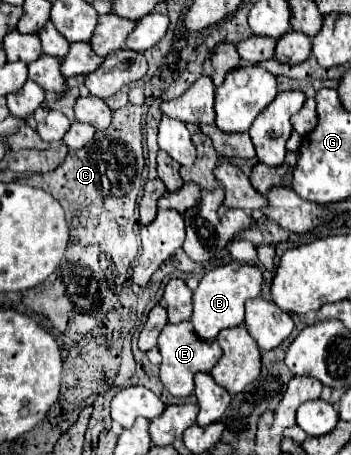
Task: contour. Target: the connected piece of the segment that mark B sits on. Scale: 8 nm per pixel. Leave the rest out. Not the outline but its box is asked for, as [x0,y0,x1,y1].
[192,261,262,341]

